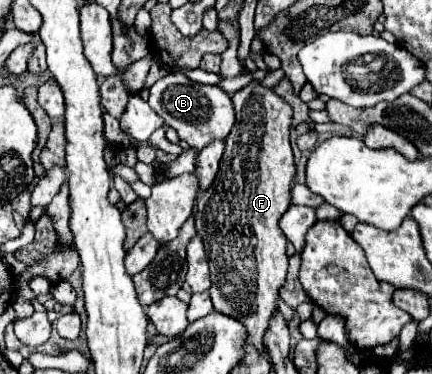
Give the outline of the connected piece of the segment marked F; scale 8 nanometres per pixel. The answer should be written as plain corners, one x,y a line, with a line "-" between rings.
250,81
248,87
236,91
232,95
234,111
236,111
236,125
226,139
226,149
220,161
220,171
210,185
210,189
196,201
196,231
198,237
204,241
206,257
210,263
210,297
214,309
238,319
248,329
248,343
256,345
264,351
262,335
268,327
274,309
278,307
278,289
284,283
286,269
288,269
288,255
286,255
286,237
278,227
280,217
290,207
290,187
294,179
294,157
290,147
290,129
292,129
292,109
282,97
278,97
270,87
262,85
260,81

